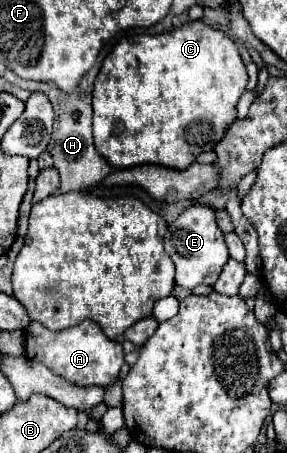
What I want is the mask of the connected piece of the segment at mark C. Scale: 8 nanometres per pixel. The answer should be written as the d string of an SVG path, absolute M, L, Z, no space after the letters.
M189 21L179 29L159 35L121 39L105 57L93 89L93 135L95 149L113 167L143 163L175 169L189 167L203 151L213 151L237 119L235 105L247 87L247 75L237 45L229 35L203 21Z

